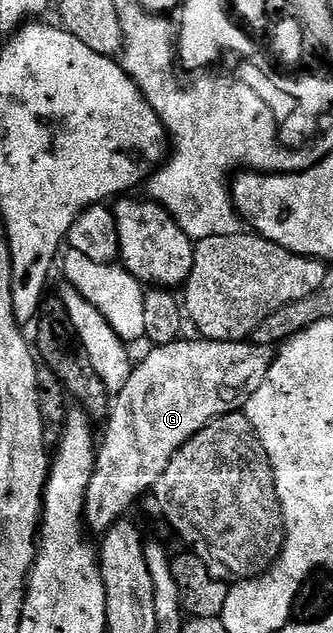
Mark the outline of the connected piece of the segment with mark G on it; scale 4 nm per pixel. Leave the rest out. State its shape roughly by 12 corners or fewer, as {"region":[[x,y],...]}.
{"region":[[151,347],[113,393],[86,491],[105,533],[276,352]]}

